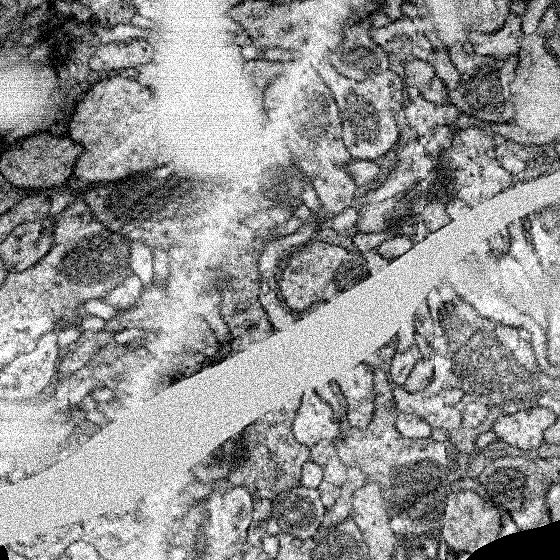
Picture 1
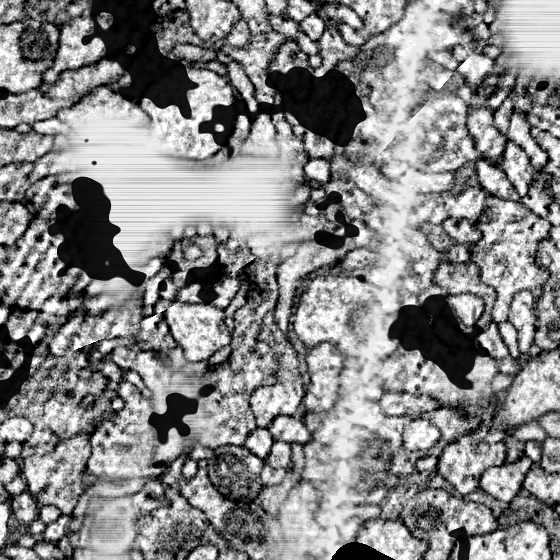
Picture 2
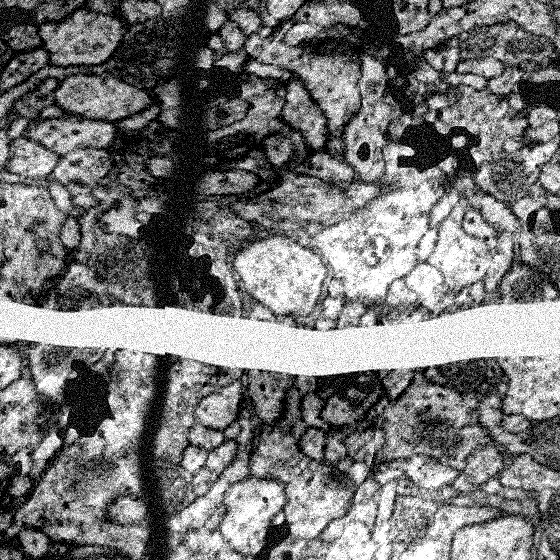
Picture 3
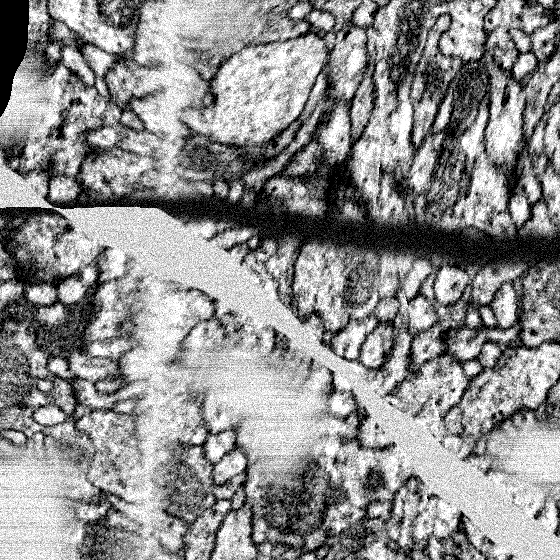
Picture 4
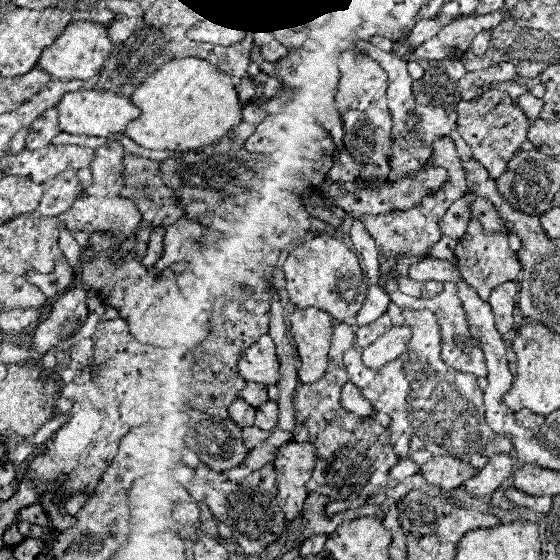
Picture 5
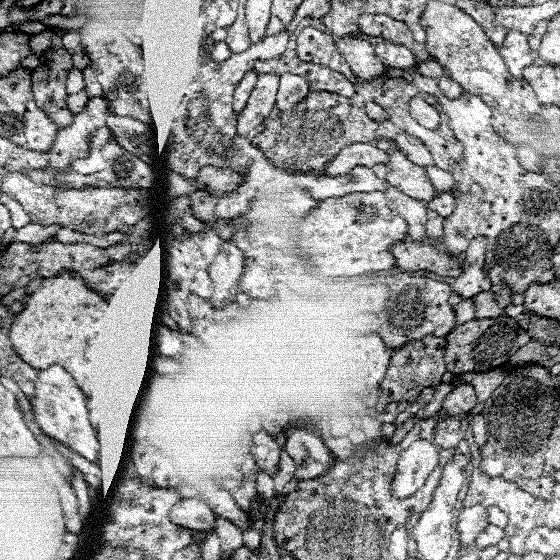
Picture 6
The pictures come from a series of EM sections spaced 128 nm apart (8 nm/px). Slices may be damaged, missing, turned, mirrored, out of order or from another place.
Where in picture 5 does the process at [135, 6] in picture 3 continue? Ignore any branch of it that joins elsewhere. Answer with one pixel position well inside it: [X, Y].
[123, 28]

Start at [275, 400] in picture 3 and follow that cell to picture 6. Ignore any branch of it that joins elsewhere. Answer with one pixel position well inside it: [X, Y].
[412, 256]

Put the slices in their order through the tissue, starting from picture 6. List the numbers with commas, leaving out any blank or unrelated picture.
6, 4, 2, 1, 5, 3

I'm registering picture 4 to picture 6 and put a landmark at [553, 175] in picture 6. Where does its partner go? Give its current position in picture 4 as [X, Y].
[367, 528]

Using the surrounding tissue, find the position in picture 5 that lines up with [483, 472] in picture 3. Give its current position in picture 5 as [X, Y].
[493, 469]

